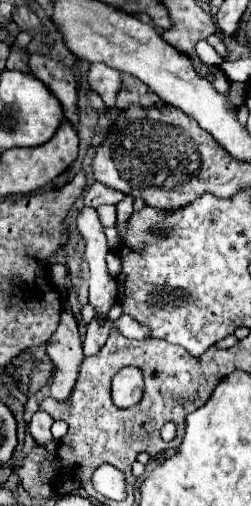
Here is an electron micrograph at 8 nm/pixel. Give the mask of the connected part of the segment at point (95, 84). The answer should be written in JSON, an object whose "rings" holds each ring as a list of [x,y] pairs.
{"rings":[[[94,63],[94,65],[90,65],[88,81],[90,81],[92,91],[98,93],[108,107],[116,105],[116,93],[122,87],[120,73],[116,69],[112,69],[104,63]]]}

